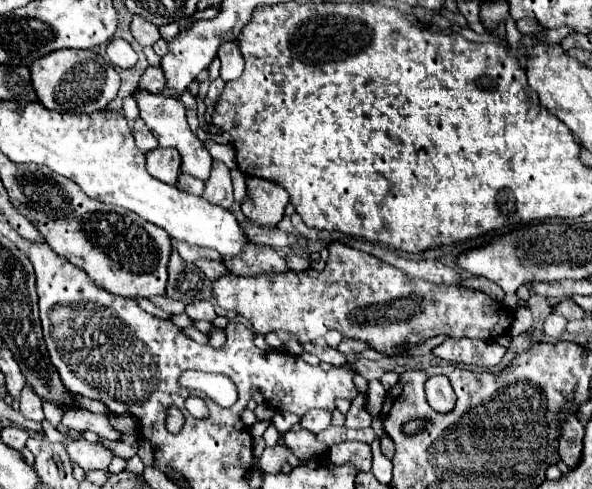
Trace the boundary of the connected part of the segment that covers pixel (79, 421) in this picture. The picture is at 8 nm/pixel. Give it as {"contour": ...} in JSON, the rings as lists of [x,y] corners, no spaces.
{"contour":[[[60,407],[62,409],[62,425],[68,429],[76,429],[76,431],[94,431],[98,437],[108,439],[108,441],[116,441],[120,439],[120,433],[114,431],[108,423],[106,415],[96,415],[84,409],[74,409],[74,407]]]}

